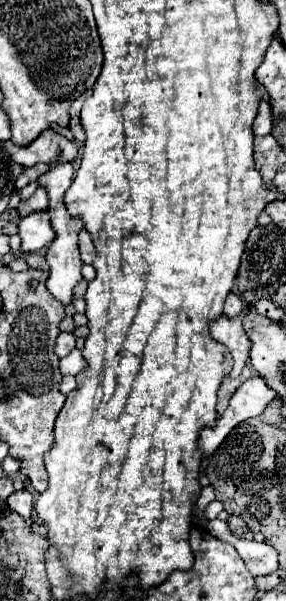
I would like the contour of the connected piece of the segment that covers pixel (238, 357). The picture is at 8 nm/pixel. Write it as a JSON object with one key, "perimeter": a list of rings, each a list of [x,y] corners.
{"perimeter":[[[244,307],[244,313],[234,317],[234,319],[228,319],[226,315],[220,317],[220,321],[216,321],[212,325],[212,337],[214,341],[222,343],[228,347],[228,351],[232,353],[234,357],[234,369],[230,373],[232,379],[238,379],[242,369],[248,365],[248,355],[250,355],[250,339],[246,337],[246,331],[242,329],[242,321],[244,321],[244,315],[246,315],[246,307]]]}

